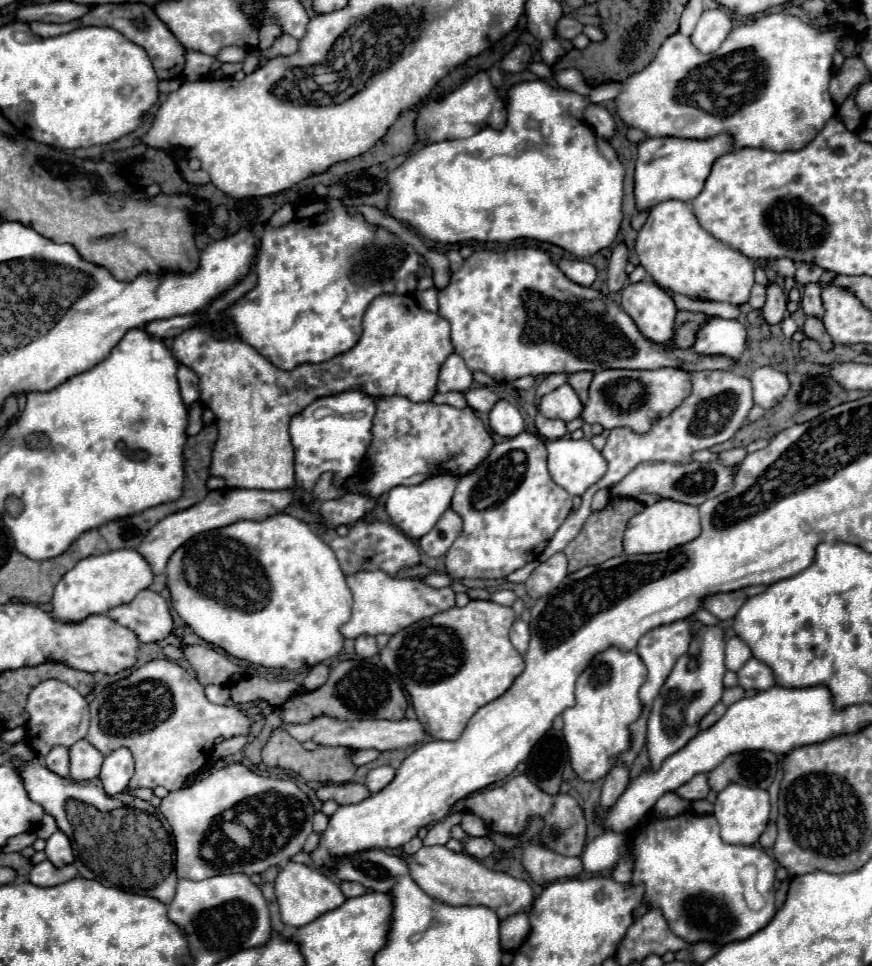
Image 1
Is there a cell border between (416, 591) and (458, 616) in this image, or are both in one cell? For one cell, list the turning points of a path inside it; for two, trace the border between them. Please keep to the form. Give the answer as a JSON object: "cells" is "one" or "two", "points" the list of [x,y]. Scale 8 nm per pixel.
{"cells":"two","points":[[391,636],[396,635],[402,629],[407,629],[418,621],[429,619],[438,613],[449,611],[452,607],[456,606]]}

